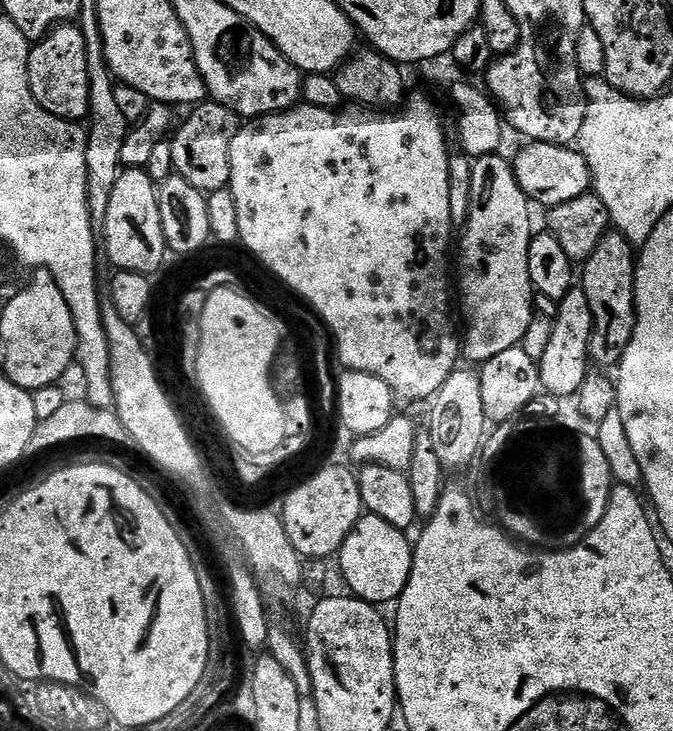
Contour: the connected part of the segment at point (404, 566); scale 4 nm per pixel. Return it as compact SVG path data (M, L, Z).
M364 514L356 529L349 535L338 553L339 575L348 583L347 591L352 596L362 599L370 604L385 606L391 602L399 601L404 592L404 587L408 584L408 579L412 573L412 558L414 555L414 544L407 540L405 533L395 525L382 519L380 516Z

